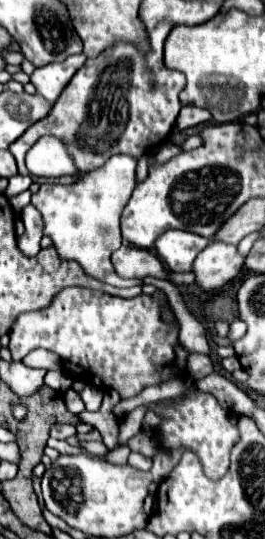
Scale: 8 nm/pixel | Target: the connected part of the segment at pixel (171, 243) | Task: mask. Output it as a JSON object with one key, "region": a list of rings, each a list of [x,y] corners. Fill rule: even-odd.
{"region":[[[164,231],[154,241],[154,249],[158,257],[168,265],[170,271],[184,273],[192,271],[192,263],[196,255],[210,243],[210,239],[202,239],[190,231]]]}

